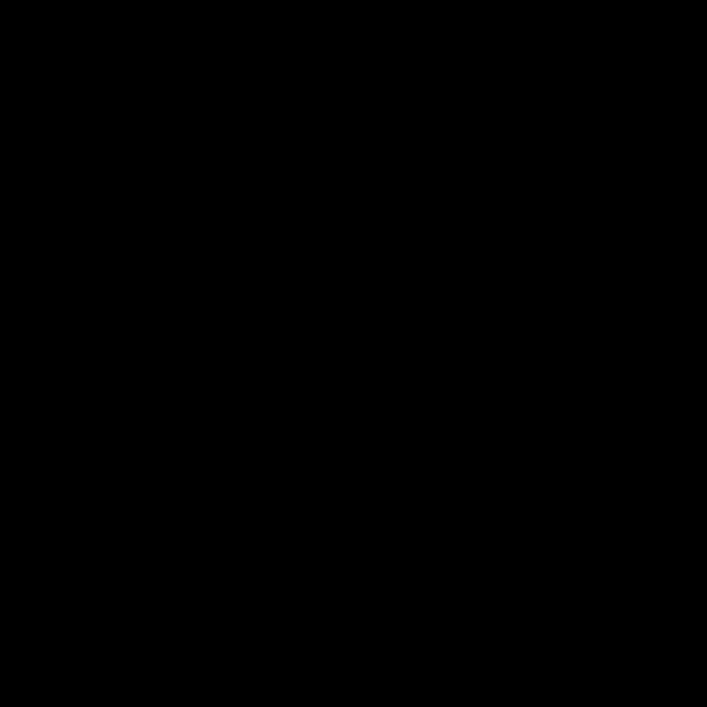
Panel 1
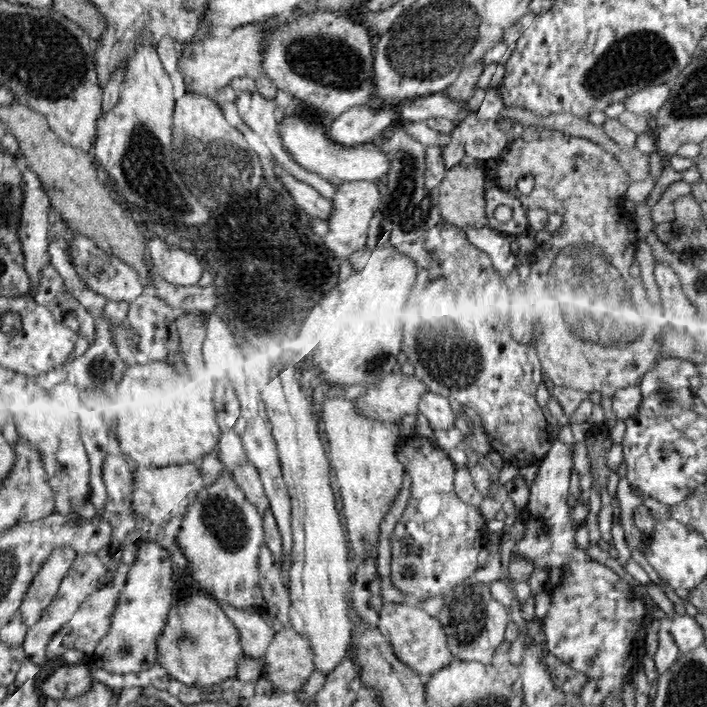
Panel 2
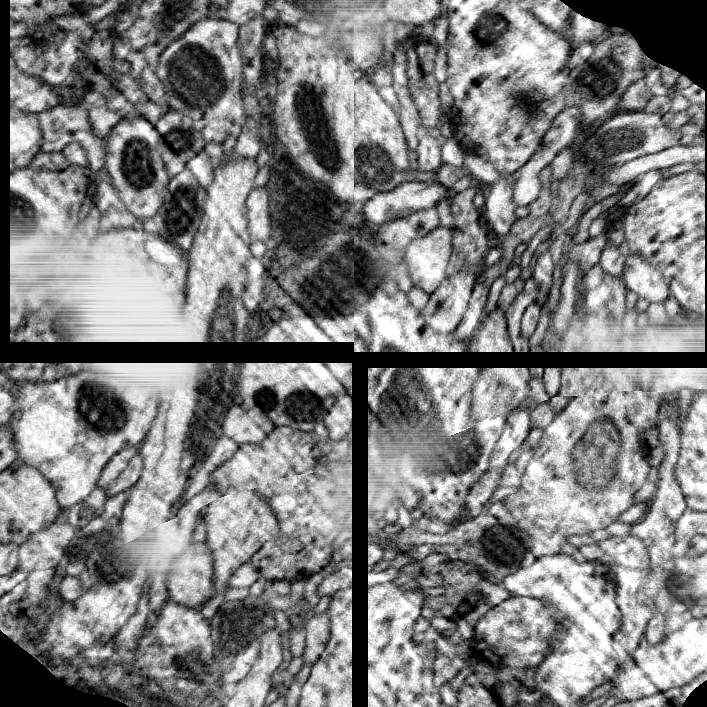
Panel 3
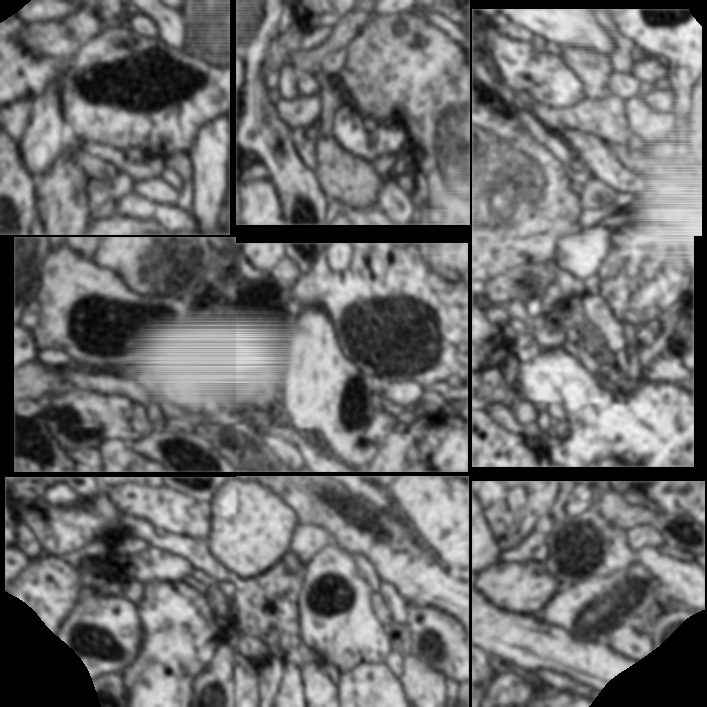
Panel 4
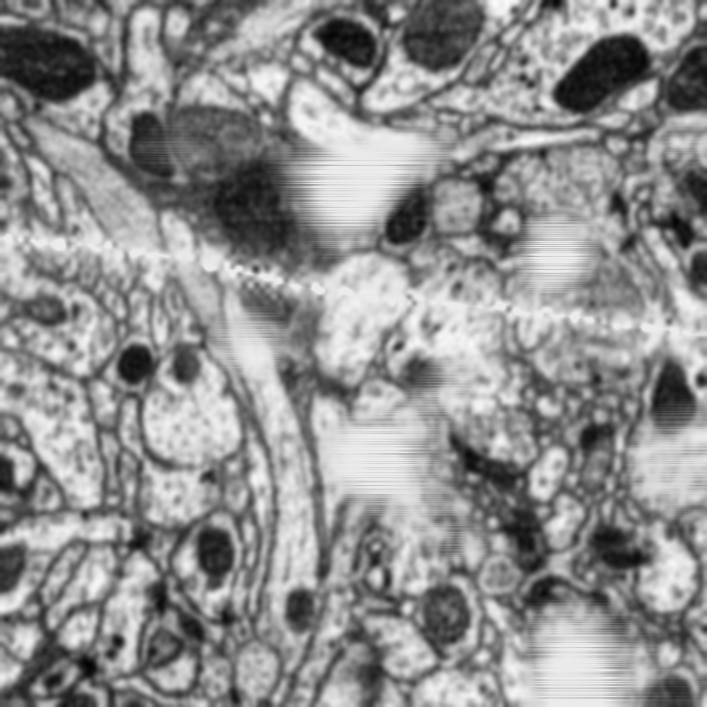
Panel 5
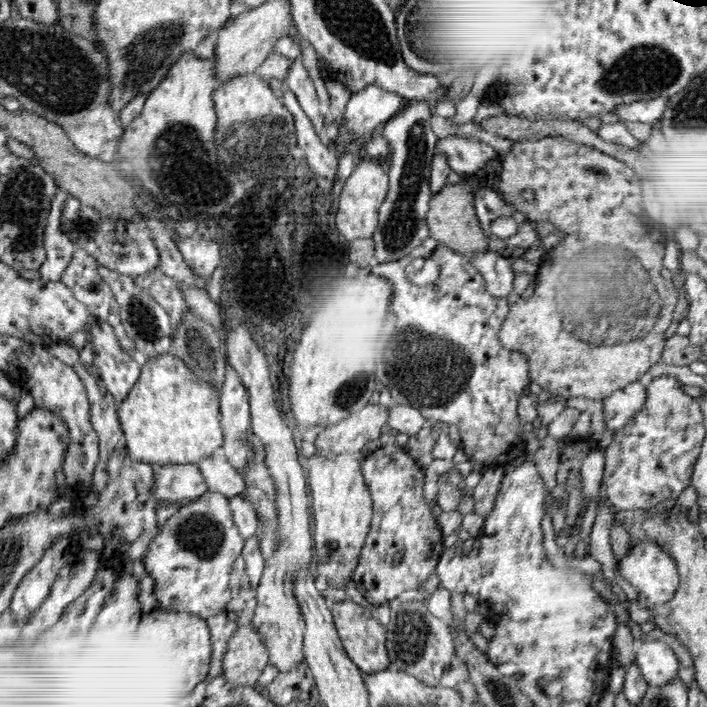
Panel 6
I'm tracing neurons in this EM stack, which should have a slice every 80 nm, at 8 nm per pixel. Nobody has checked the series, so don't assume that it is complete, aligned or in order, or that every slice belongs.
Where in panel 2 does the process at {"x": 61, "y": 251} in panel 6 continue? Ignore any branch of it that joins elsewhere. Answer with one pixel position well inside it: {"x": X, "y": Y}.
{"x": 34, "y": 234}

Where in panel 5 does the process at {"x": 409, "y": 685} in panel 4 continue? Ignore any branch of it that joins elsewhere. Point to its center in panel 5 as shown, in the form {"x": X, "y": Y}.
{"x": 257, "y": 667}

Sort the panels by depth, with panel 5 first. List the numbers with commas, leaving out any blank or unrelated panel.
5, 2, 6, 4, 3

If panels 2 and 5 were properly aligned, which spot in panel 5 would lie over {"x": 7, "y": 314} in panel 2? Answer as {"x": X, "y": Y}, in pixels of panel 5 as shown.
{"x": 53, "y": 301}

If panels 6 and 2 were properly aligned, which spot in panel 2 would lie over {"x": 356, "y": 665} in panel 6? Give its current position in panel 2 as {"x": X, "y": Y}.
{"x": 405, "y": 668}

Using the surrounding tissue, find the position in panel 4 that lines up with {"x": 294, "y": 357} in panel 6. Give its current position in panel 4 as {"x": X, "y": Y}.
{"x": 288, "y": 400}

